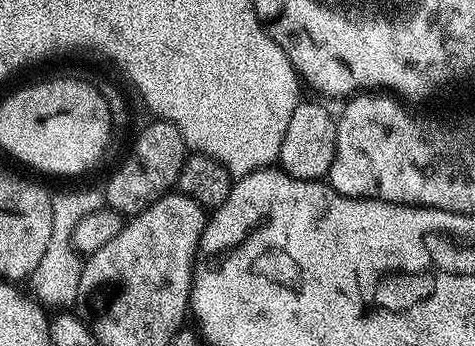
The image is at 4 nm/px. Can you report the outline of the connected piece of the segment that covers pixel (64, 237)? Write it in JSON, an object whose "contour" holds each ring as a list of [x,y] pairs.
{"contour":[[[100,188],[99,190],[65,191],[59,194],[56,192],[52,196],[53,228],[51,228],[51,239],[49,239],[43,257],[29,276],[30,292],[38,302],[43,304],[44,308],[61,311],[72,308],[69,306],[78,302],[84,260],[72,245],[73,229],[77,227],[82,218],[87,217],[89,213],[96,212],[97,209],[105,205],[105,202],[106,194]]]}

